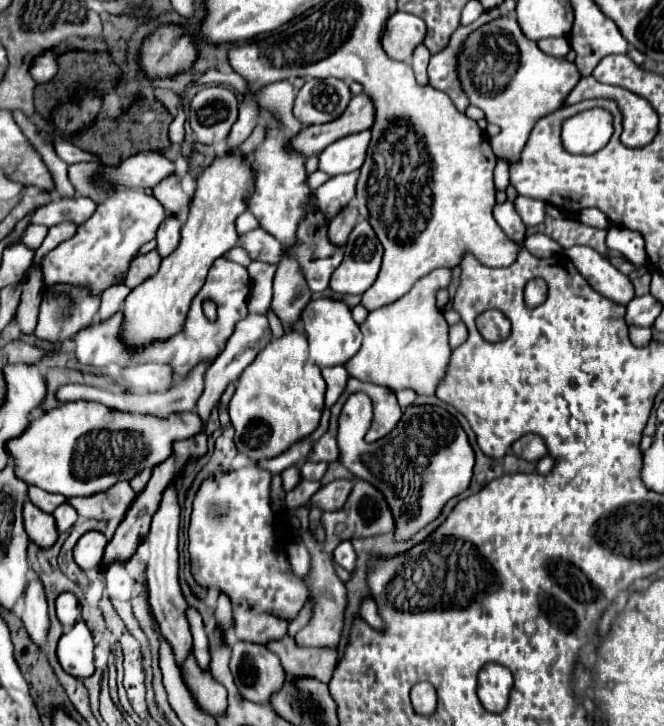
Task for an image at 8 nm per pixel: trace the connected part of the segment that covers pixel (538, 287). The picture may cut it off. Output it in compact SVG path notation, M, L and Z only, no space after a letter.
M531 280L531 282L525 286L525 302L527 302L529 308L539 306L545 298L547 298L545 280Z

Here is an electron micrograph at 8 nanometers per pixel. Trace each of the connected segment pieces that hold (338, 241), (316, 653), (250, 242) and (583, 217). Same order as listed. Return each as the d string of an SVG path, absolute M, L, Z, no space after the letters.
M347 206L339 216L335 216L331 222L329 222L329 230L327 230L327 238L329 242L333 242L335 246L343 246L347 242L347 236L349 232L353 230L355 222L357 222L357 208L353 206Z
M289 636L269 642L267 648L279 656L289 678L317 678L329 684L337 660L335 648L299 648Z
M261 228L241 234L239 244L243 250L247 250L251 260L271 262L271 264L277 264L281 260L281 242L277 242L269 232Z
M587 208L587 210L583 210L583 212L579 214L579 222L600 229L607 229L610 226L610 221L607 220L607 216L605 216L601 210L597 210L597 208Z

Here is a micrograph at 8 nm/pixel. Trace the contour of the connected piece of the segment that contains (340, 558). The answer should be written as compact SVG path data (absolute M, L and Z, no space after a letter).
M345 540L335 548L335 562L339 566L343 566L347 572L353 572L355 570L355 560L357 560L357 554L353 550L351 541Z

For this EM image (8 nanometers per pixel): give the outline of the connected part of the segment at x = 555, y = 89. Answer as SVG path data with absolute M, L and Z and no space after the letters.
M511 16L493 20L473 32L465 52L459 56L459 80L463 90L471 104L485 112L487 122L501 128L501 132L491 138L491 148L497 158L509 162L521 156L537 120L563 106L579 78L581 74L573 62L541 52L537 42L523 36L517 20Z

